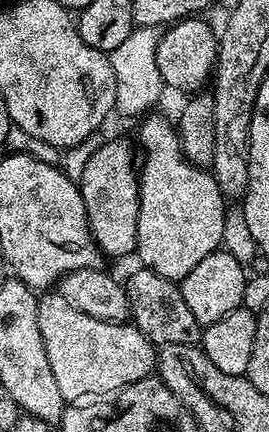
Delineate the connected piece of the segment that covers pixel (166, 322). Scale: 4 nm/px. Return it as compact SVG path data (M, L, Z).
M138 268L125 278L127 299L131 309L130 321L156 347L179 346L178 348L195 348L202 343L203 327L197 316L189 312L185 296L172 279L157 276L157 272Z

